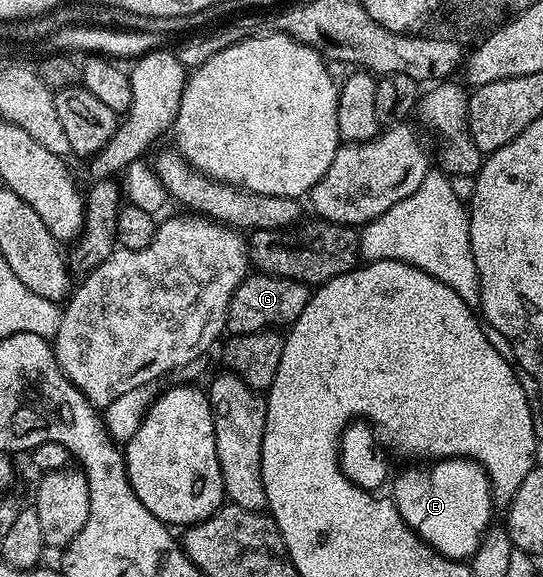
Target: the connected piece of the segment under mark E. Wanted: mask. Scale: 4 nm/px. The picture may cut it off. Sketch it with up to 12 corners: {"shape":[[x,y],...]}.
{"shape":[[472,459],[409,467],[392,502],[447,559],[486,534],[489,476]]}

